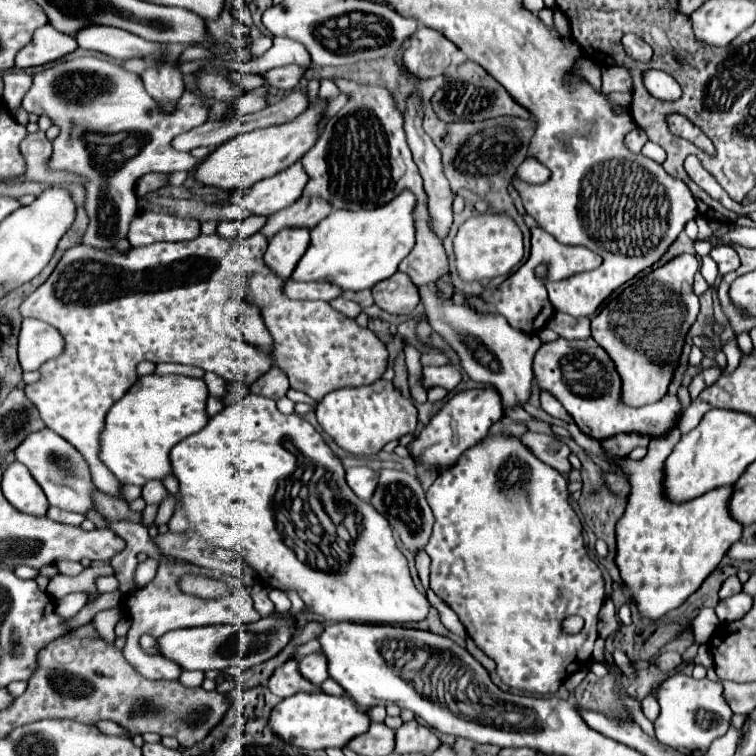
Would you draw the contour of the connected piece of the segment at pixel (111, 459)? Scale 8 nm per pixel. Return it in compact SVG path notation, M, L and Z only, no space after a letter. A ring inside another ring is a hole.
M156 373L140 377L134 383L134 387L130 387L130 391L126 391L126 395L110 407L110 413L106 415L106 429L102 433L100 459L124 485L128 483L144 485L150 479L162 479L164 475L172 473L172 467L168 461L170 449L182 439L186 439L188 435L200 431L208 423L206 399L208 399L208 389L202 379L192 379L182 375L156 375Z

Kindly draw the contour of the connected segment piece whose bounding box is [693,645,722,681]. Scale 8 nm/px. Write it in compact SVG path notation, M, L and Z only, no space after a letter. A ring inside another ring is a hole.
M701 645L698 648L697 654L693 660L695 664L701 664L707 669L707 678L714 679L714 681L722 681L716 677L713 669L713 656L708 645Z

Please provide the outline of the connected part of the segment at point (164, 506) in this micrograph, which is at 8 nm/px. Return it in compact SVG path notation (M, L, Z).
M170 493L170 495L160 503L158 517L156 517L156 525L164 525L164 523L168 523L168 519L174 515L174 509L176 509L176 497Z

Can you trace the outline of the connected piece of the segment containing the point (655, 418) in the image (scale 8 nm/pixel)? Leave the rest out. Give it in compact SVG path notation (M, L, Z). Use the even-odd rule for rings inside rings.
M556 339L550 343L542 343L540 349L534 355L534 381L540 391L552 393L564 409L572 415L580 431L596 441L614 437L618 433L642 433L650 437L660 437L668 429L674 427L680 403L676 395L666 395L666 399L660 399L658 403L652 403L640 409L622 407L618 403L620 395L620 379L616 373L616 367L612 359L594 343L594 339L586 341L566 341Z

